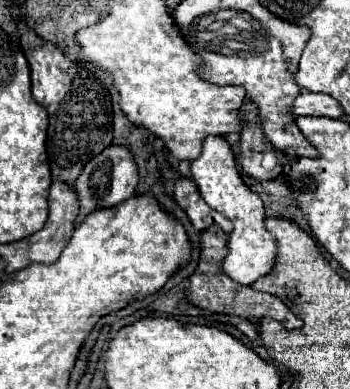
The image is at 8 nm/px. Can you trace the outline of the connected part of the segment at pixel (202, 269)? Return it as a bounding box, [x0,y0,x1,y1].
[188,227,302,329]

